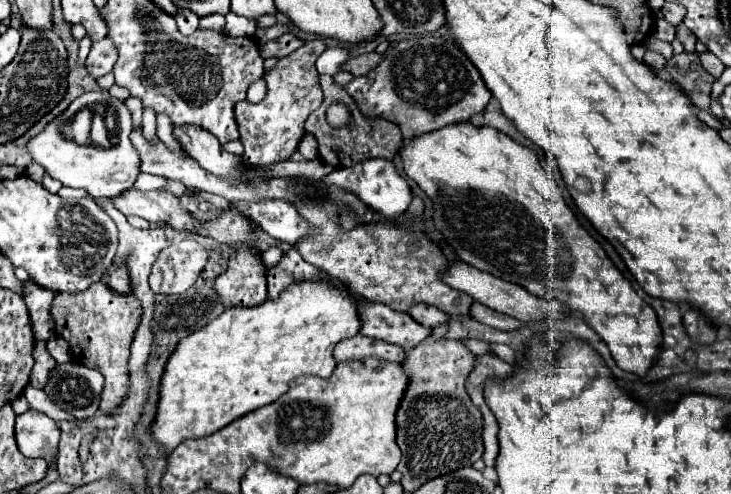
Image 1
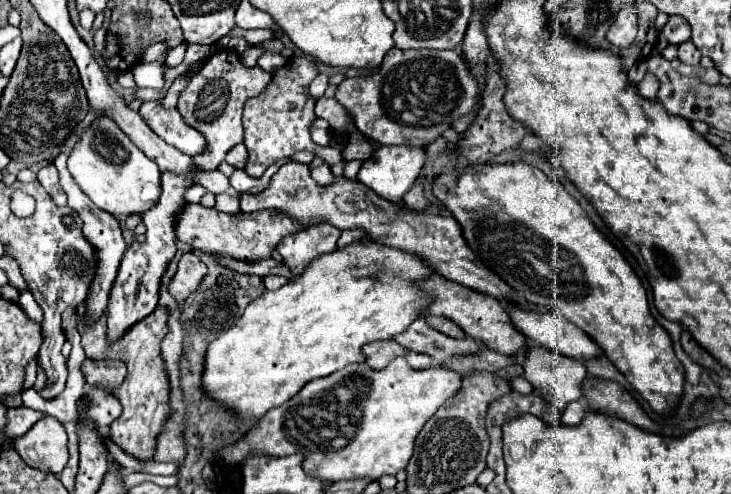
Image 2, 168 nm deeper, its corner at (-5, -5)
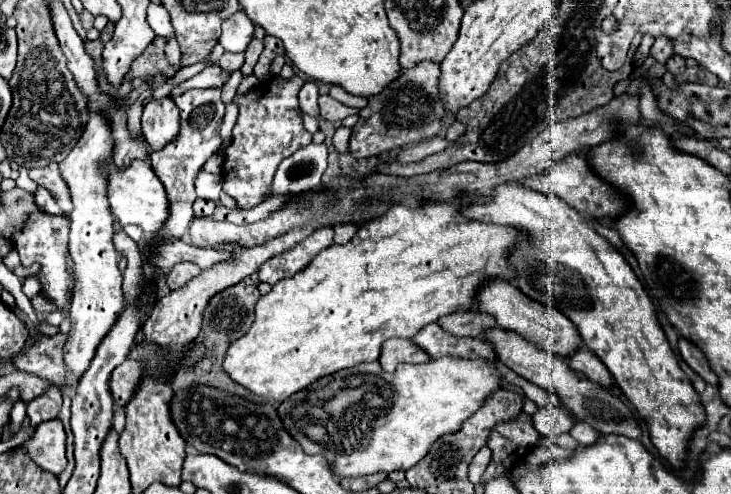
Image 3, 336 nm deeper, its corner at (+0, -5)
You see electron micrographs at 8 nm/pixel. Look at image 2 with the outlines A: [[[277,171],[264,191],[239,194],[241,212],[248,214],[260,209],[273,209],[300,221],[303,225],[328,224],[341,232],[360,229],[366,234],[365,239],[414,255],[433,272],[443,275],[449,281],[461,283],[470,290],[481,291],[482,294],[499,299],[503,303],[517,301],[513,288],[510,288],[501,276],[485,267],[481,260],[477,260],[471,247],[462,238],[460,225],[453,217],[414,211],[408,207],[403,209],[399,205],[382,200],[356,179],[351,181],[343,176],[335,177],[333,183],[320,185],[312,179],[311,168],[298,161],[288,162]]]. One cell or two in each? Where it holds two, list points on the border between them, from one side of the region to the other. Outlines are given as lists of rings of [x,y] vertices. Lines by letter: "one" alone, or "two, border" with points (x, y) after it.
A: one

